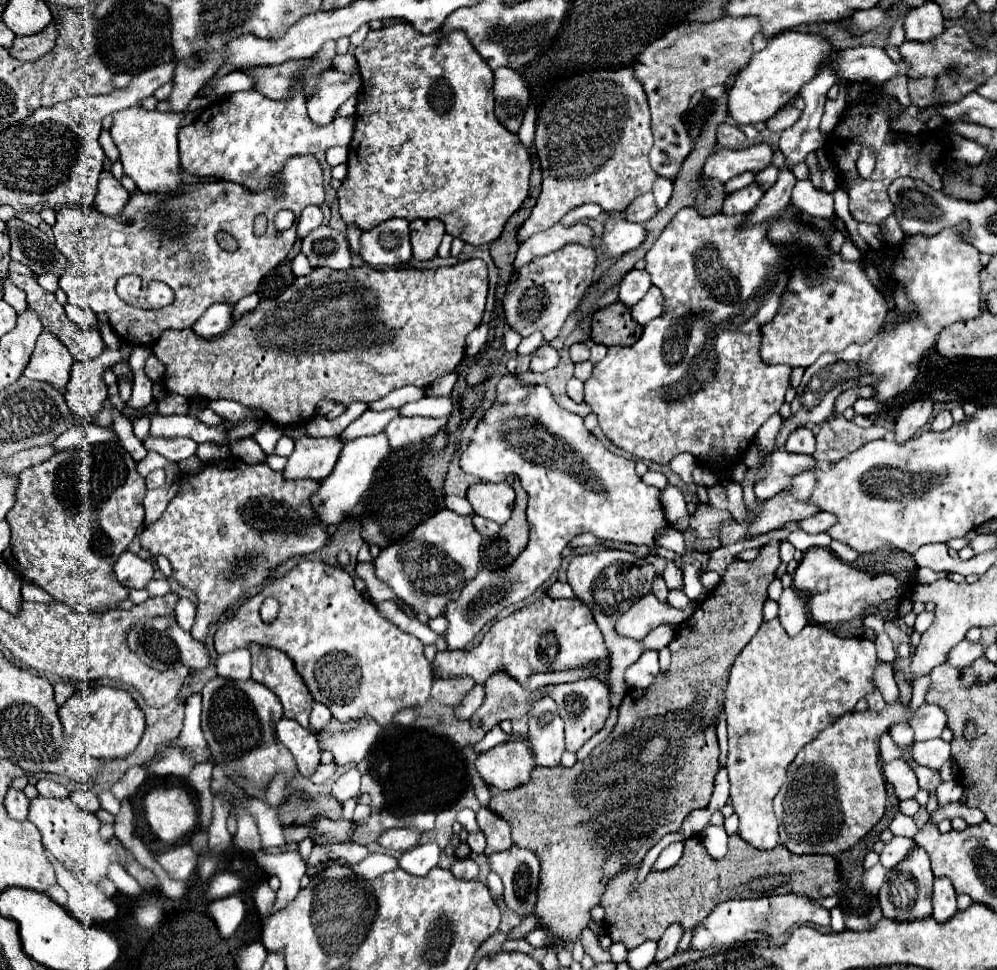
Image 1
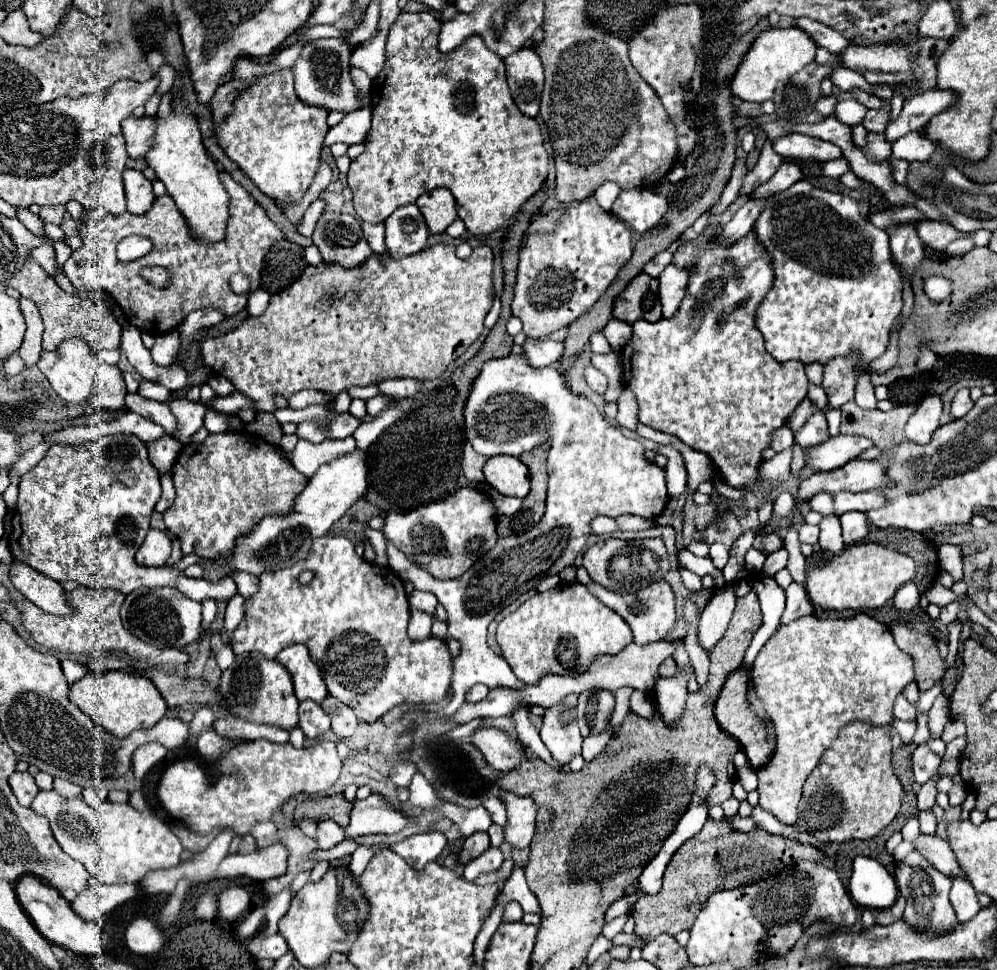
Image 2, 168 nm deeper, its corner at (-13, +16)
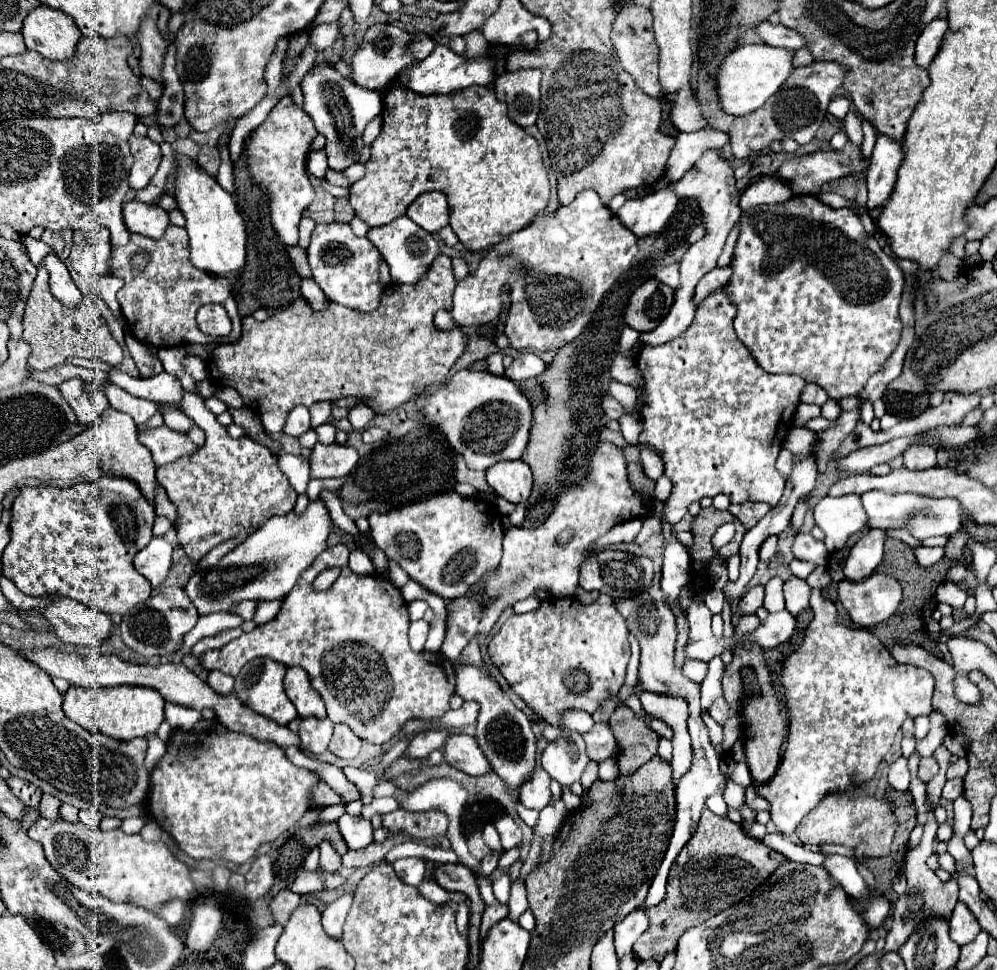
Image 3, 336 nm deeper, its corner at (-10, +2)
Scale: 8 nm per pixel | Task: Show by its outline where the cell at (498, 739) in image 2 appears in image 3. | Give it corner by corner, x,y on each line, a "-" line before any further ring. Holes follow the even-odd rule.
453,734
453,738
449,738
443,746
443,752
447,764
455,766
457,770
469,776
483,776
491,772
491,764
483,756
483,750
479,750
479,744
473,736

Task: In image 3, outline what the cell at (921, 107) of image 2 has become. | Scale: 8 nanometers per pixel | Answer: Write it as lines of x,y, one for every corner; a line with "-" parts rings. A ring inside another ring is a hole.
877,136
873,154
871,154
871,166
867,170
867,208
875,208
887,202
887,198
893,192
897,170
903,160
903,140
891,142
891,138

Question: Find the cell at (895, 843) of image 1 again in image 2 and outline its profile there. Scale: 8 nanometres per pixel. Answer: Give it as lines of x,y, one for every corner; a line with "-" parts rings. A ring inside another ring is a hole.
920,834
918,840
914,840
914,846
942,874
946,874
950,878
964,878
964,880
968,880
966,872
962,870
960,862
956,860
956,854
952,852
952,848
950,848
950,844
946,840
938,838
938,836
924,836
924,834

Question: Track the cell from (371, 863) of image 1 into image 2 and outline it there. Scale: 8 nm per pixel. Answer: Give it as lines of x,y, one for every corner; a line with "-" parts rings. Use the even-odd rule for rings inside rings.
358,846
358,848
354,850
354,854
352,854
350,864
348,864
350,876
358,878
358,876
364,872
366,864
370,862
370,858
372,858
380,848
382,848
382,846

